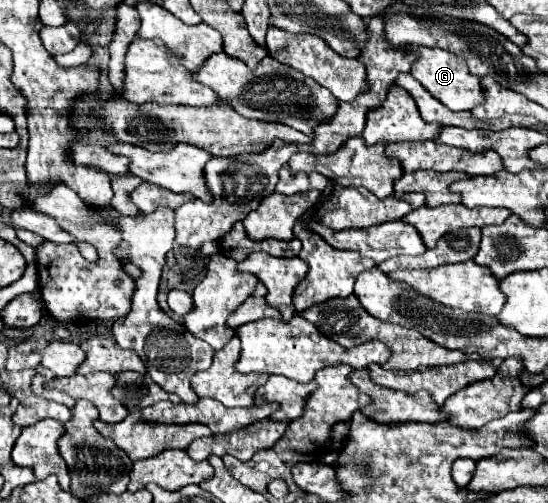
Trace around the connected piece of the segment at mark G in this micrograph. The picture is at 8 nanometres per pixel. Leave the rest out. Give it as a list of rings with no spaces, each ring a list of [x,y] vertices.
[[[413,47],[417,53],[417,61],[411,67],[411,75],[445,107],[451,111],[467,111],[473,109],[475,105],[483,103],[483,89],[477,77],[469,75],[463,59],[457,59],[457,55],[443,51],[443,49],[431,49],[431,47]]]

